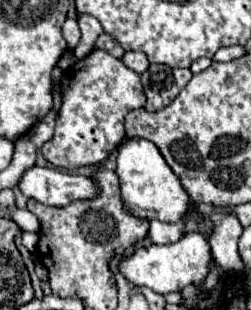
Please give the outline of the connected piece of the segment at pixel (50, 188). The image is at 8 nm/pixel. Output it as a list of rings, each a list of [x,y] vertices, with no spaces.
[[[32,166],[18,184],[20,192],[48,206],[68,206],[74,200],[94,198],[96,186],[90,178],[78,174],[64,174],[56,168]]]

